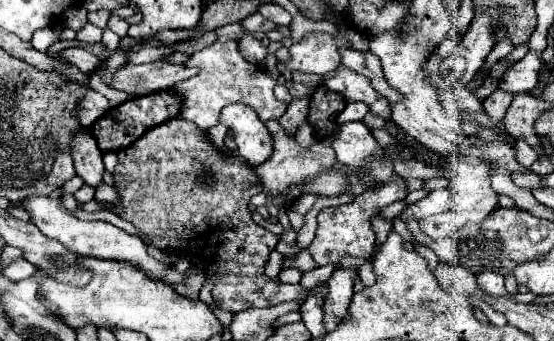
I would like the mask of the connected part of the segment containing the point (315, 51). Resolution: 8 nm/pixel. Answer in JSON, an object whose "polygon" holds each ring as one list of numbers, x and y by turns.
{"polygon":[[310,32,298,44,290,46,292,60,284,62,290,72,300,70,306,74,328,74,340,66,338,44,326,32]]}

